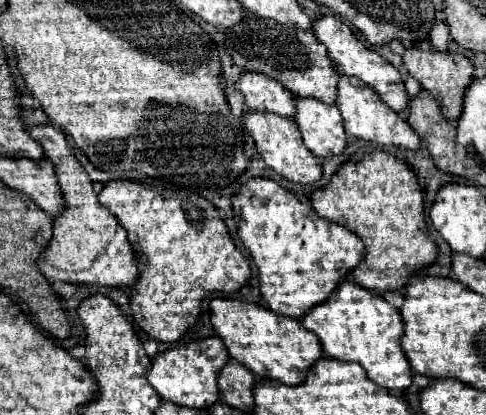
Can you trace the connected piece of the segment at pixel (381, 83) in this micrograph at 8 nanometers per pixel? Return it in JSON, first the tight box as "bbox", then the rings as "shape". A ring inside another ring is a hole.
{"bbox":[312,16,408,112],"shape":[[[318,16],[312,22],[312,32],[328,48],[328,58],[332,60],[336,72],[360,78],[364,84],[374,88],[374,92],[380,96],[380,100],[386,102],[390,108],[394,108],[394,112],[404,112],[408,108],[408,94],[404,90],[404,82],[402,82],[400,72],[386,58],[382,58],[378,52],[374,52],[366,44],[362,44],[354,36],[354,32],[350,30],[348,24],[344,24],[336,16]]]}

